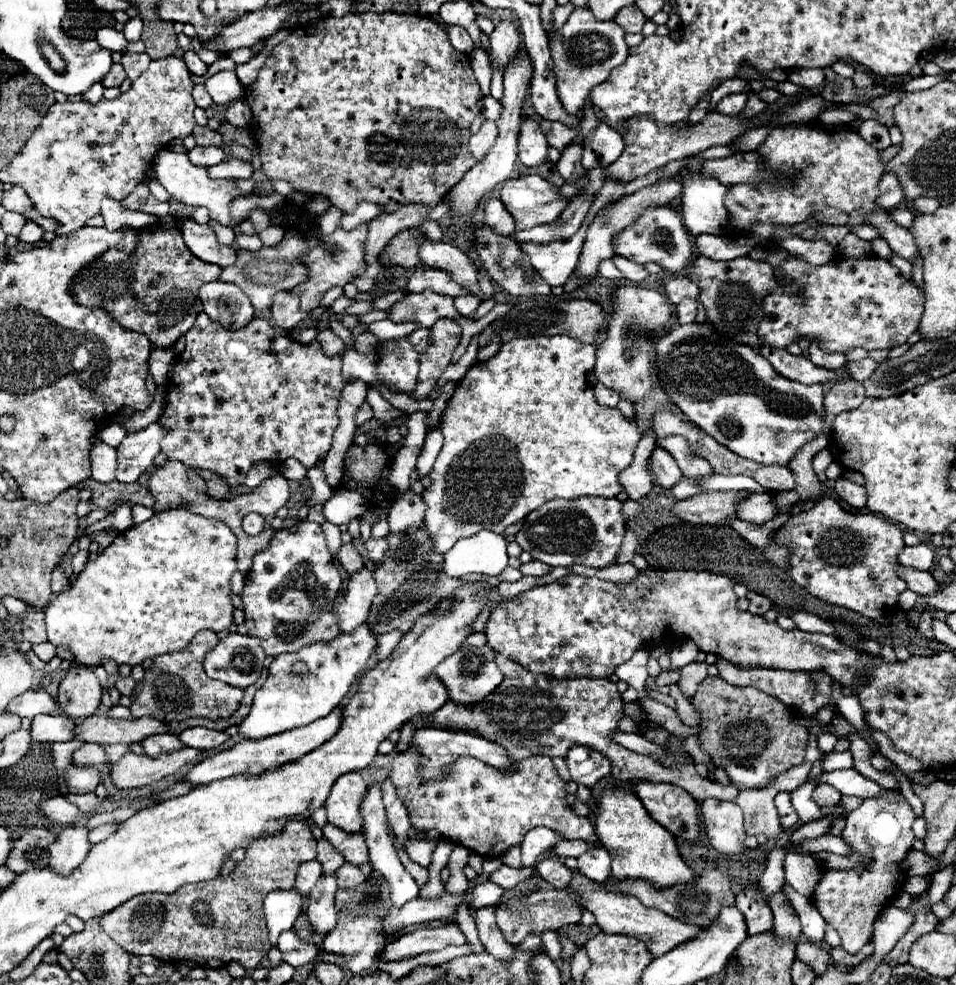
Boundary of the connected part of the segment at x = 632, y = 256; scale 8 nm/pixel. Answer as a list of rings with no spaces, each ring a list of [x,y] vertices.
[[[669,205],[663,207],[651,207],[643,215],[639,215],[629,227],[625,227],[613,241],[613,251],[619,257],[627,257],[635,263],[659,263],[663,269],[677,273],[681,269],[687,269],[691,263],[691,235],[687,233],[681,213],[671,209]]]

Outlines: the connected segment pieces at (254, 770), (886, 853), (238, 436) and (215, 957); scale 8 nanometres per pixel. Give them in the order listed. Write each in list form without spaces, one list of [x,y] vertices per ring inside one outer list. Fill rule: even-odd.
[[[333,709],[327,717],[321,717],[305,727],[287,731],[287,733],[279,733],[279,737],[263,737],[263,741],[241,741],[235,747],[215,753],[203,761],[199,761],[197,765],[193,765],[191,771],[187,771],[187,775],[181,777],[183,783],[189,783],[193,787],[197,785],[209,785],[217,779],[227,779],[233,775],[259,775],[263,771],[271,771],[271,769],[279,769],[281,765],[293,763],[299,757],[311,753],[313,749],[317,749],[319,745],[323,745],[325,741],[329,741],[337,729],[339,729],[339,721],[341,721],[341,709]]]
[[[887,791],[875,799],[865,799],[861,807],[847,815],[843,839],[853,845],[855,853],[867,855],[871,863],[859,871],[827,871],[811,895],[813,907],[827,923],[835,927],[845,951],[857,953],[865,943],[871,941],[877,915],[901,891],[905,881],[905,873],[901,871],[901,857],[915,841],[911,831],[913,821],[915,813],[901,791]]]
[[[199,313],[195,325],[185,333],[185,351],[177,357],[171,385],[167,385],[167,401],[159,419],[167,429],[161,441],[161,451],[167,459],[177,459],[187,467],[209,469],[221,475],[229,487],[243,485],[247,471],[261,461],[279,467],[285,459],[293,457],[305,467],[313,467],[327,455],[333,433],[339,425],[337,407],[345,387],[341,377],[343,355],[353,349],[357,335],[363,331],[367,331],[367,327],[361,325],[351,333],[351,341],[339,357],[327,357],[317,341],[301,345],[285,335],[277,335],[265,319],[253,319],[247,327],[231,331],[211,321],[205,313]]]
[[[289,821],[285,829],[271,837],[261,837],[247,847],[243,863],[237,863],[229,877],[183,885],[183,889],[163,895],[139,895],[101,917],[103,931],[133,955],[151,955],[171,965],[189,959],[199,967],[221,969],[237,961],[245,969],[255,969],[269,953],[271,943],[263,917],[263,899],[273,889],[295,885],[295,871],[301,863],[315,859],[317,841],[305,821]]]

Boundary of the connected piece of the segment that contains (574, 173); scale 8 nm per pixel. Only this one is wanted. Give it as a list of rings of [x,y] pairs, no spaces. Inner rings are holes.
[[[573,141],[561,153],[561,159],[557,163],[557,171],[569,183],[577,183],[585,175],[585,169],[581,167],[581,145],[575,145],[575,141]]]

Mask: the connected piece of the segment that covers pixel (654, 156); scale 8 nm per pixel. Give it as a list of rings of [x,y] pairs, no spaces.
[[[707,113],[707,117],[691,127],[671,127],[671,125],[657,125],[653,121],[653,117],[631,117],[631,121],[627,121],[627,129],[623,129],[623,141],[625,141],[625,149],[619,157],[619,161],[611,163],[609,173],[611,177],[617,179],[635,179],[641,175],[647,175],[659,167],[663,167],[669,161],[675,159],[685,159],[689,155],[697,155],[703,149],[715,147],[715,145],[729,145],[733,139],[737,139],[739,135],[743,135],[747,131],[747,127],[739,125],[737,117],[727,117],[721,113]]]

